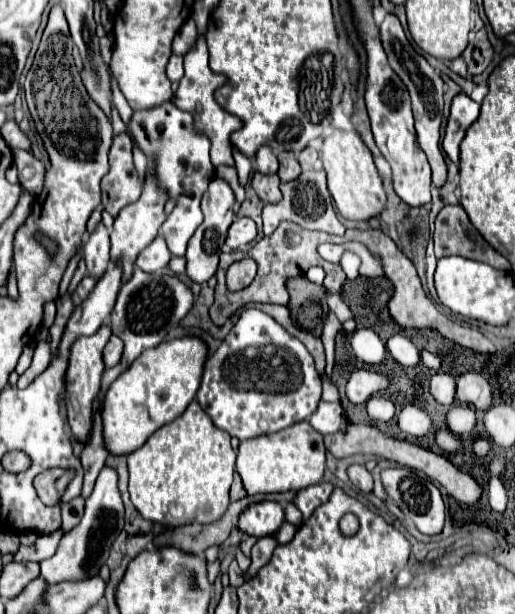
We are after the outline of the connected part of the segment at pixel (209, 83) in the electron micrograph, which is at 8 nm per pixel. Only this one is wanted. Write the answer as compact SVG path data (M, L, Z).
M203 36L197 38L195 46L185 54L185 76L181 78L181 84L175 92L175 106L179 106L181 110L193 112L195 114L195 126L199 130L203 130L205 136L209 136L211 140L211 162L213 166L221 166L221 164L233 164L233 144L229 140L229 136L241 128L241 120L235 118L233 114L229 114L227 110L223 110L217 100L215 100L215 90L219 86L225 84L225 76L223 74L215 74L213 70L209 70L209 52L207 52L207 42Z

